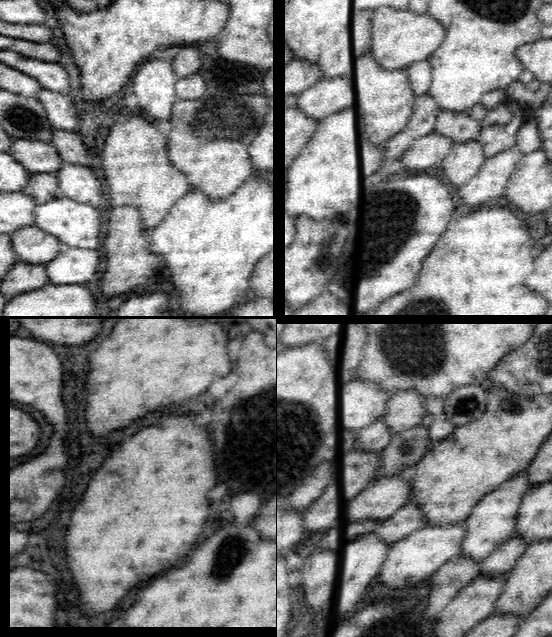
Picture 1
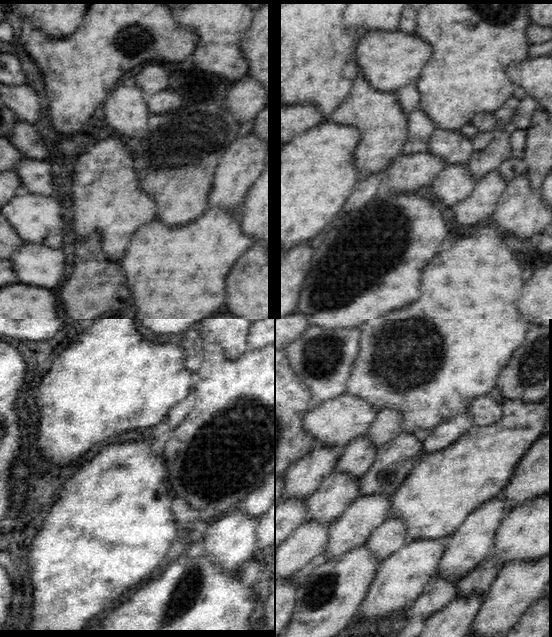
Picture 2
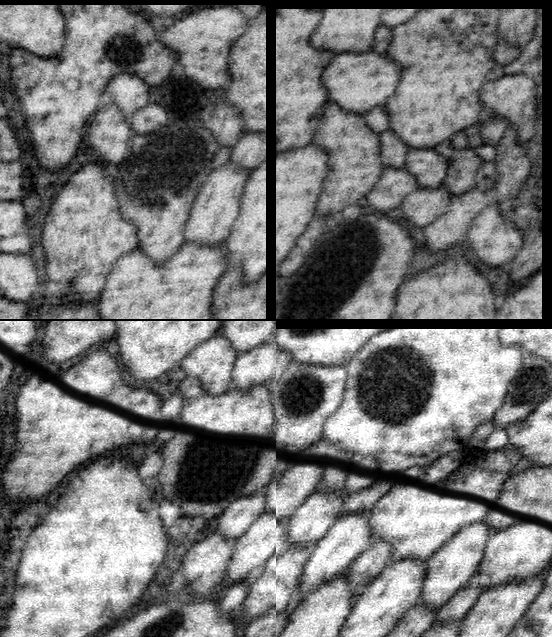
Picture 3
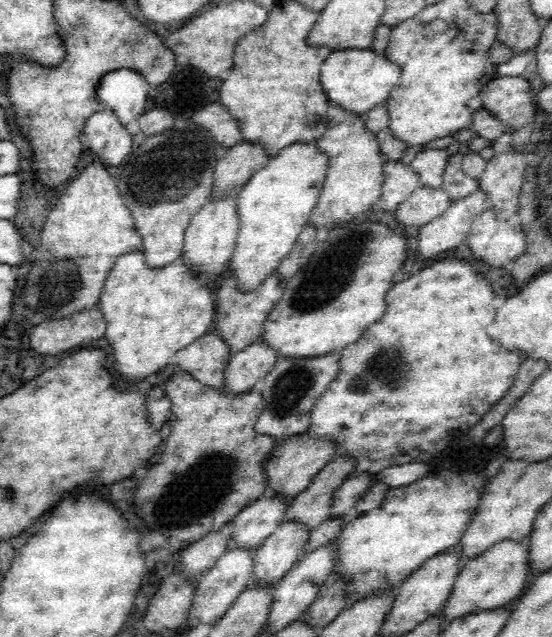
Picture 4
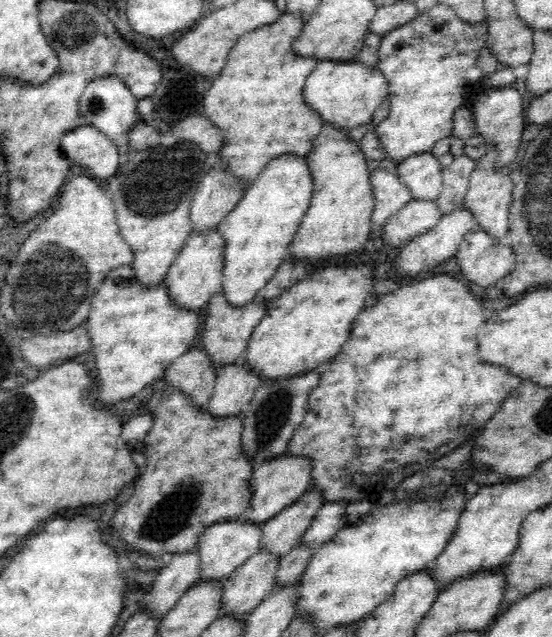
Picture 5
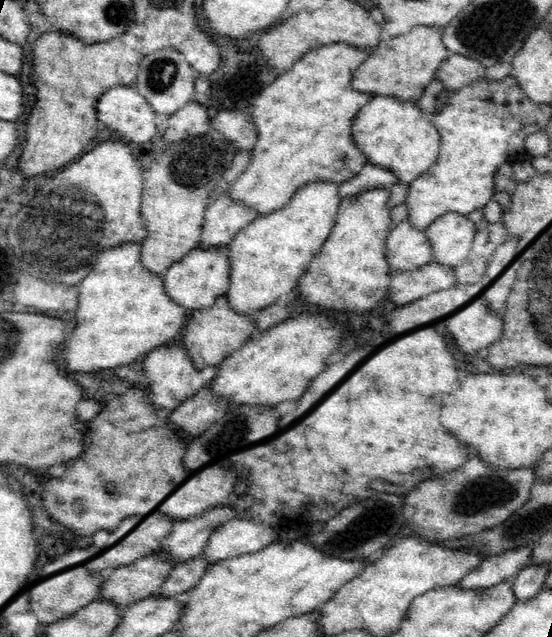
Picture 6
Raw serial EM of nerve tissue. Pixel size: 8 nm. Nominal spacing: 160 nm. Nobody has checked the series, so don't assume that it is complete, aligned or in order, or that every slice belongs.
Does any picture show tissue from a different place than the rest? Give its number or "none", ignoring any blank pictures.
none

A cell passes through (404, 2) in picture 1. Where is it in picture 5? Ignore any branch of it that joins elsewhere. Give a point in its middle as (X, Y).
(336, 31)

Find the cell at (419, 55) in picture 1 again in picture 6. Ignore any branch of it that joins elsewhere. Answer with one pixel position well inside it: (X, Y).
(393, 134)

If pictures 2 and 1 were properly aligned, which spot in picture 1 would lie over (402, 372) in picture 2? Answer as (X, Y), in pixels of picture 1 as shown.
(395, 376)

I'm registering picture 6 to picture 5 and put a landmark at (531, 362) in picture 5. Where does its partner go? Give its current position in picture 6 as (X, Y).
(504, 427)

